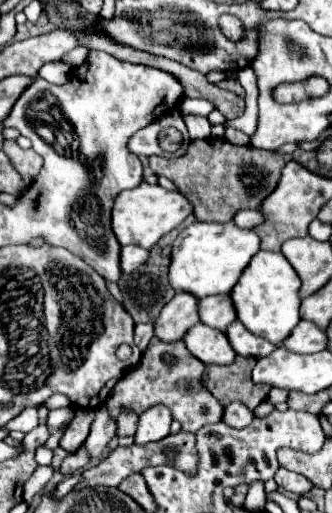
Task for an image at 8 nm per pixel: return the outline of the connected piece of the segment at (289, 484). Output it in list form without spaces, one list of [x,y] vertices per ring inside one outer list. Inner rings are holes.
[[[278,468],[278,472],[274,474],[274,480],[280,488],[284,488],[288,492],[294,492],[298,496],[302,496],[302,494],[306,494],[314,488],[314,484],[306,476],[298,474],[298,472],[292,472],[292,470],[286,470],[286,468]]]

